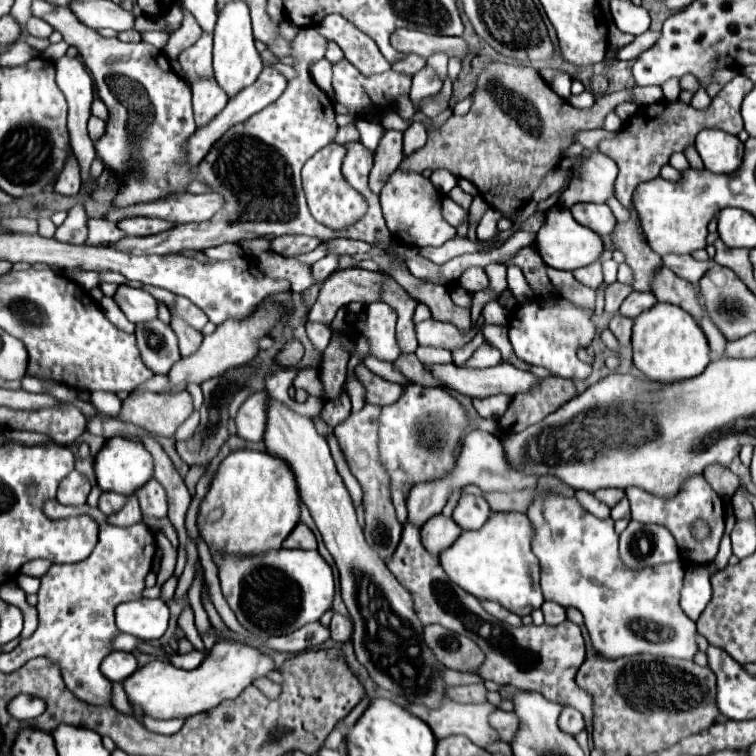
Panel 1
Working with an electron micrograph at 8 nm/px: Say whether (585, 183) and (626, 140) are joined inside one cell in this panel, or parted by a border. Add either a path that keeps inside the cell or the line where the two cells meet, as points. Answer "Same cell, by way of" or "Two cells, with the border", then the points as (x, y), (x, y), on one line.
Two cells, with the border (598, 151), (612, 158), (612, 160), (614, 160), (614, 162), (616, 162), (616, 164), (618, 165), (619, 174), (617, 175), (615, 181), (614, 197)

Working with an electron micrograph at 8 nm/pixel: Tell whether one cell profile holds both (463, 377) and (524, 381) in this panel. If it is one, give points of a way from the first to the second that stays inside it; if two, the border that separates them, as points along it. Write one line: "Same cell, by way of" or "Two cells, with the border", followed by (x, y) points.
Same cell, by way of (493, 379)

